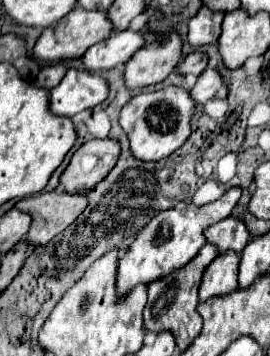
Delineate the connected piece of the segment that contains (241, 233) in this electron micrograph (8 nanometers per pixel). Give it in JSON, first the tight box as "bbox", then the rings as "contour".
{"bbox":[207,217,251,253],"contour":[[[227,217],[207,229],[207,241],[215,243],[219,247],[219,253],[227,249],[241,253],[243,247],[249,243],[249,239],[251,239],[251,233],[245,221],[235,217]]]}

